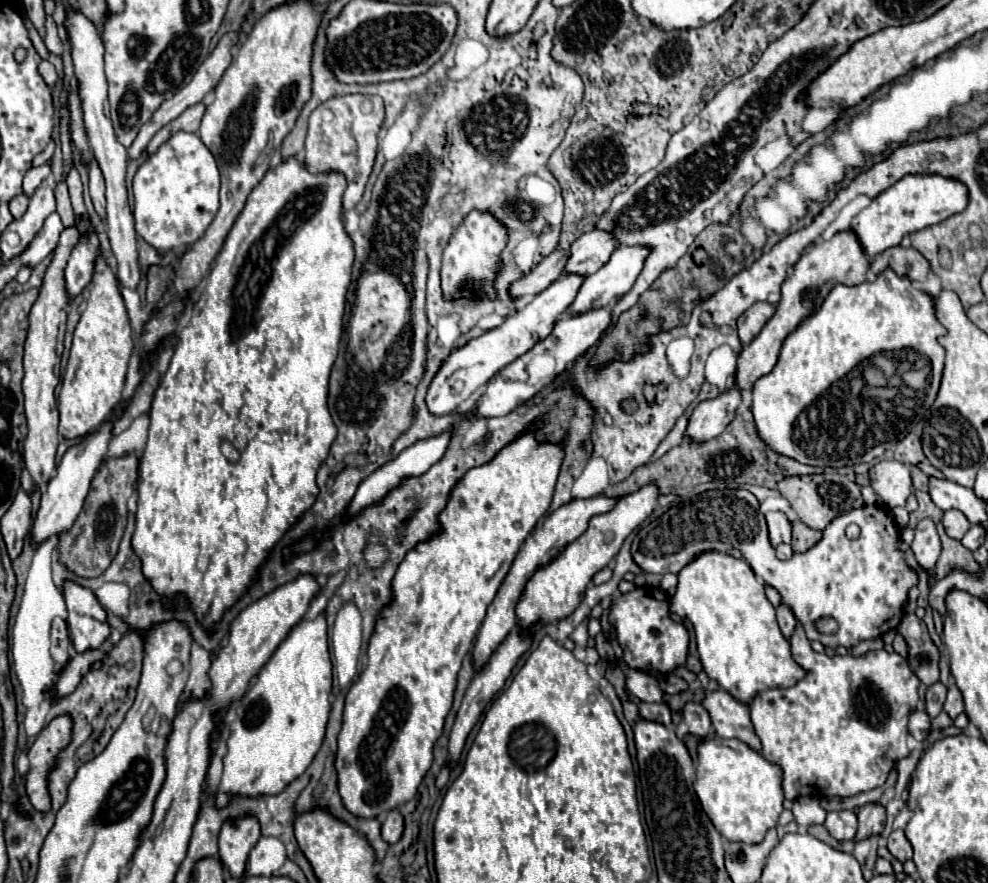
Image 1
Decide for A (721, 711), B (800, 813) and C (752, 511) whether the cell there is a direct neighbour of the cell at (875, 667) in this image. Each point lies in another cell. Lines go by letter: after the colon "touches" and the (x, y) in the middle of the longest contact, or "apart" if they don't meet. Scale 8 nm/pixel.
A: touches (753, 727)
B: touches (806, 793)
C: touches (804, 631)

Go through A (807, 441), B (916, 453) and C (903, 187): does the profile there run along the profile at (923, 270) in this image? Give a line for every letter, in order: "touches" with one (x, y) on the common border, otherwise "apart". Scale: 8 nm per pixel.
A: touches (895, 273)
B: apart
C: touches (885, 250)

